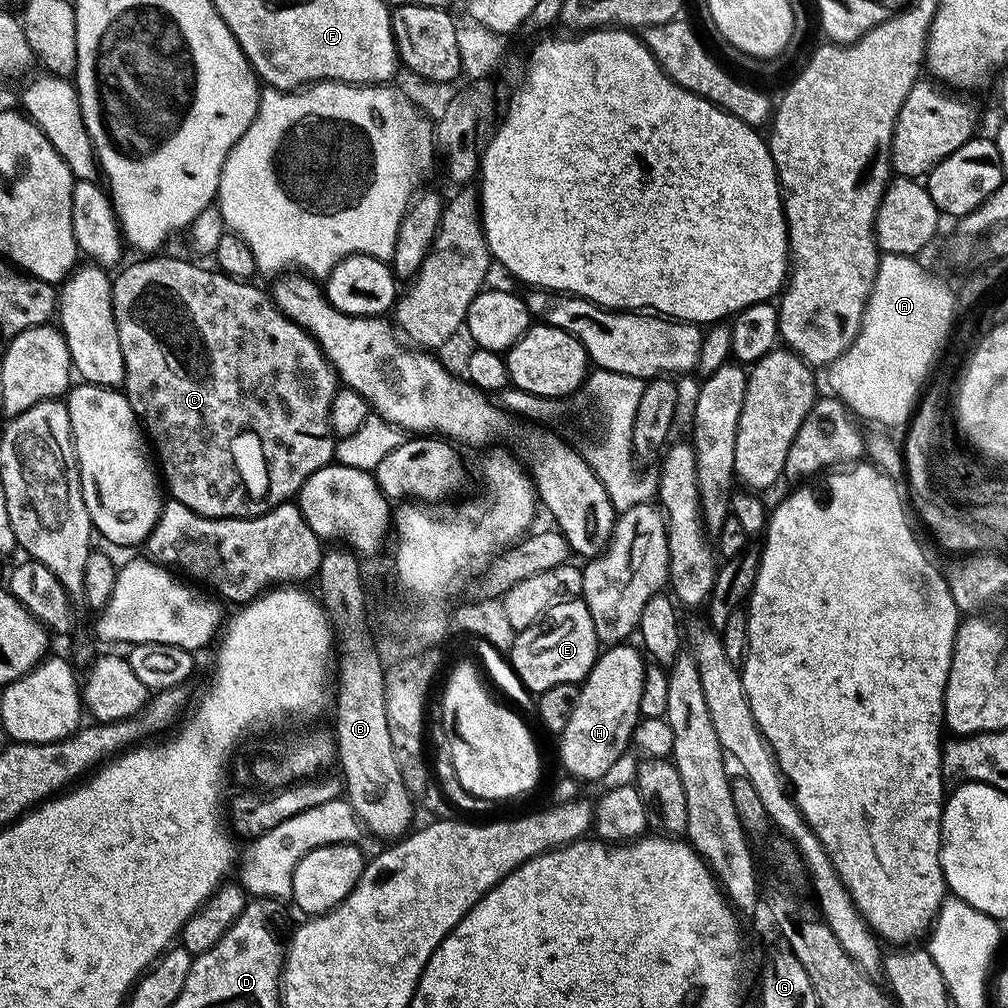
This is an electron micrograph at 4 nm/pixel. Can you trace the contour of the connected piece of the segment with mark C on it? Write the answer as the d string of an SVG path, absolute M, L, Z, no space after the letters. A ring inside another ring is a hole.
M152 254L147 258L136 258L140 260L134 261L133 264L126 265L125 263L119 269L121 272L111 277L112 316L116 319L118 342L122 342L122 358L124 359L122 391L127 396L137 420L140 421L154 449L154 456L156 452L155 459L158 461L167 495L171 499L182 502L182 506L194 510L200 516L208 516L211 520L259 516L261 512L269 512L280 504L289 503L299 493L306 478L310 478L310 474L333 463L337 437L330 427L330 410L338 391L337 374L332 368L332 363L324 357L324 351L317 346L316 339L302 326L292 321L289 316L285 316L276 307L276 303L272 301L271 295L265 289L263 292L262 289L255 288L252 282L236 279L212 268L211 272L210 269L203 268L200 264L179 260L176 256L164 255ZM280 344L293 344L296 347L296 377L293 378L292 384L272 384L276 380L276 364L272 361L272 355L279 350ZM259 412L260 432L255 432L252 429L251 416L256 416Z

